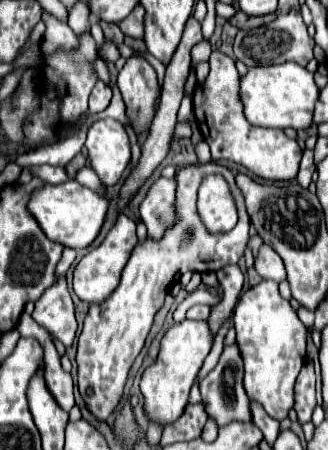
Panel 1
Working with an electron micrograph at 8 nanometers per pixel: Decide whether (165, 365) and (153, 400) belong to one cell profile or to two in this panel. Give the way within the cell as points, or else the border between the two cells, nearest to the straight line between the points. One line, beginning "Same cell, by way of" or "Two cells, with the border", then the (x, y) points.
Same cell, by way of (170, 383)

